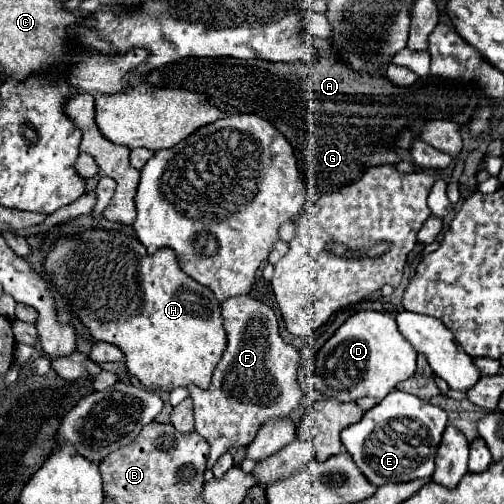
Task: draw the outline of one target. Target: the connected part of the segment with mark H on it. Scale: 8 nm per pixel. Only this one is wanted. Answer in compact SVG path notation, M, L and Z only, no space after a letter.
M85 229L81 235L59 239L55 247L51 247L45 261L45 275L69 301L69 311L81 319L95 341L117 345L125 353L127 371L137 377L141 385L163 391L191 383L201 389L209 387L213 369L227 347L221 305L211 291L179 267L177 255L171 249L159 249L151 257L133 237L117 231Z

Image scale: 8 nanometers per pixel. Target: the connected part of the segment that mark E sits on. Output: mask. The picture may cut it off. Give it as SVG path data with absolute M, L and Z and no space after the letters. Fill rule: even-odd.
M391 391L381 403L369 409L361 421L341 431L341 443L353 457L365 479L379 487L385 483L403 483L419 477L431 477L435 455L447 427L447 413L403 391Z

